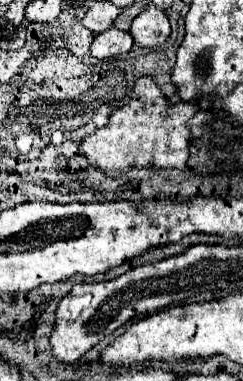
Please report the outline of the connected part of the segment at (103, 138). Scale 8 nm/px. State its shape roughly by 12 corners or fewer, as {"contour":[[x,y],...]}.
{"contour":[[154,78],[80,144],[108,176],[186,168],[190,102]]}

